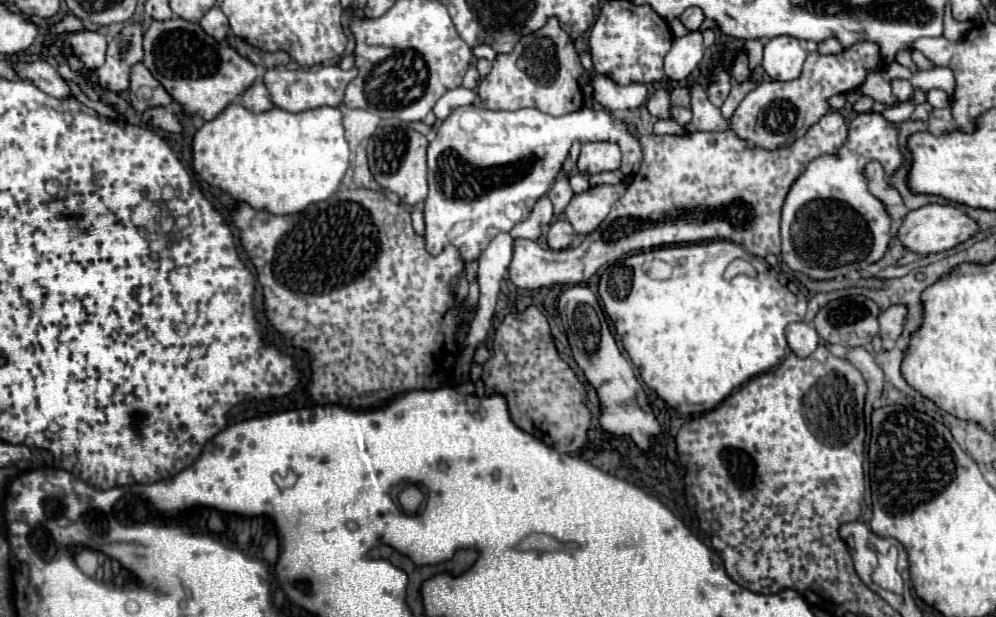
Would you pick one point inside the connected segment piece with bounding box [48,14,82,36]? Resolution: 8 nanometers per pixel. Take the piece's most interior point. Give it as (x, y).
(70, 24)

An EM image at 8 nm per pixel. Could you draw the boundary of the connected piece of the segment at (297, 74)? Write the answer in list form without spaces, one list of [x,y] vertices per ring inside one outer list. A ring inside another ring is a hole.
[[[320,66],[314,70],[274,68],[274,70],[266,70],[264,82],[266,88],[270,88],[270,96],[278,108],[286,112],[304,112],[320,106],[340,108],[344,100],[344,86],[348,86],[350,80],[356,78],[356,74],[358,74],[356,66],[350,70],[342,70],[340,66]]]

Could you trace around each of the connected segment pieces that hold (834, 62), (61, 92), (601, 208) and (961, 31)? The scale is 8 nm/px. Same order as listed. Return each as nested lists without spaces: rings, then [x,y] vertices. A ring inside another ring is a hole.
[[[858,42],[850,48],[844,48],[840,54],[818,54],[810,52],[800,78],[790,82],[760,82],[752,88],[746,98],[736,108],[730,128],[744,140],[758,144],[766,150],[784,148],[794,144],[796,138],[804,136],[810,126],[814,126],[824,114],[830,112],[828,100],[836,94],[846,94],[860,88],[866,82],[870,72],[880,72],[886,66],[878,44]]]
[[[36,60],[36,62],[14,62],[14,70],[16,70],[18,78],[30,80],[34,86],[38,86],[48,96],[54,96],[54,98],[70,96],[68,84],[44,60]]]
[[[626,184],[618,186],[592,186],[590,192],[576,194],[566,206],[564,214],[572,224],[574,232],[590,234],[608,216],[612,204],[624,194]]]
[[[947,4],[944,9],[943,25],[943,36],[952,41],[958,41],[961,38],[964,38],[964,36],[974,27],[972,21],[966,21],[962,22],[962,25],[956,25],[949,4]]]

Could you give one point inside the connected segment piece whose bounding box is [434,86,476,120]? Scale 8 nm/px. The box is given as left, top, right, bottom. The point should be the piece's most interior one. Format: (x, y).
(460, 96)

